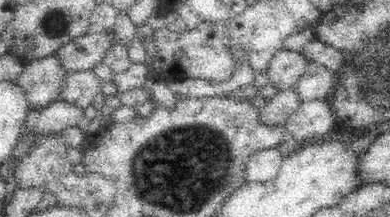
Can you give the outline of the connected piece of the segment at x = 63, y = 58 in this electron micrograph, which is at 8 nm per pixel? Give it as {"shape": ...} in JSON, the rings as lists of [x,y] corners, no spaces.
{"shape":[[[95,30],[68,42],[52,52],[59,68],[64,68],[66,73],[91,70],[99,64],[100,57],[108,48],[110,41]]]}

